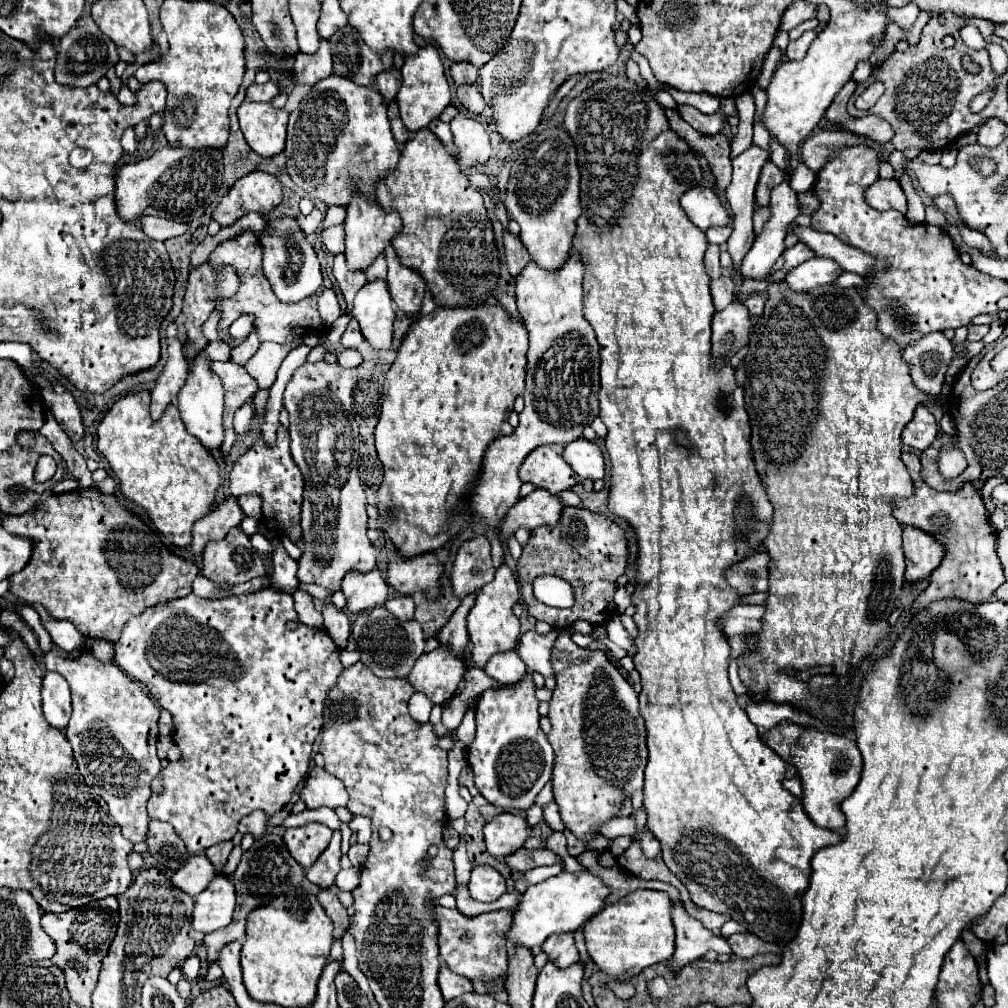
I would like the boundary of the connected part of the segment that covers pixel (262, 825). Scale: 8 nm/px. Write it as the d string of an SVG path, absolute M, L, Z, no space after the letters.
M253 811L249 813L249 817L243 817L243 821L239 823L239 833L251 833L255 839L259 839L263 835L263 831L267 829L267 819L265 813Z

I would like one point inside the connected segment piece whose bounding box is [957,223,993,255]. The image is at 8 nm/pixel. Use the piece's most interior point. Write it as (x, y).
(975, 239)

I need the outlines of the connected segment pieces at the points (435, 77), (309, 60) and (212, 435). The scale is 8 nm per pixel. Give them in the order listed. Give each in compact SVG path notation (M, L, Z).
M423 47L415 57L405 59L405 65L401 69L403 85L397 95L397 105L401 111L401 121L409 131L425 129L433 119L439 119L439 115L445 111L445 107L451 103L449 83L445 79L445 69L439 57L439 51L435 47Z
M321 41L321 49L315 55L297 53L293 63L293 75L299 85L315 85L317 81L329 77L333 71L333 61L329 53L329 41Z
M211 341L191 363L187 383L177 397L177 409L181 413L181 419L187 427L187 431L193 437L197 437L207 447L207 451L211 451L211 453L221 449L225 427L223 427L223 385L221 385L221 379L209 369L209 363L211 361L227 361L229 351L231 349L229 349L227 343Z

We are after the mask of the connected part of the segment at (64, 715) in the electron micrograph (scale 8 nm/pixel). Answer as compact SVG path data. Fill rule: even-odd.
M51 671L43 677L43 715L53 729L65 729L71 717L69 685L61 675Z

